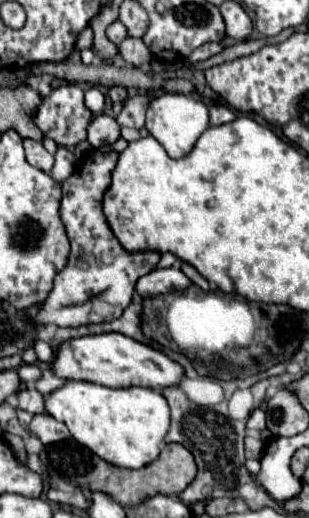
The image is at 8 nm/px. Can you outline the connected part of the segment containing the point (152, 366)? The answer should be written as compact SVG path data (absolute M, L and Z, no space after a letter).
M123 333L87 335L63 343L53 363L53 371L63 379L91 381L105 387L149 387L159 391L179 385L185 377L185 369L177 361L169 359L163 351L139 343Z

